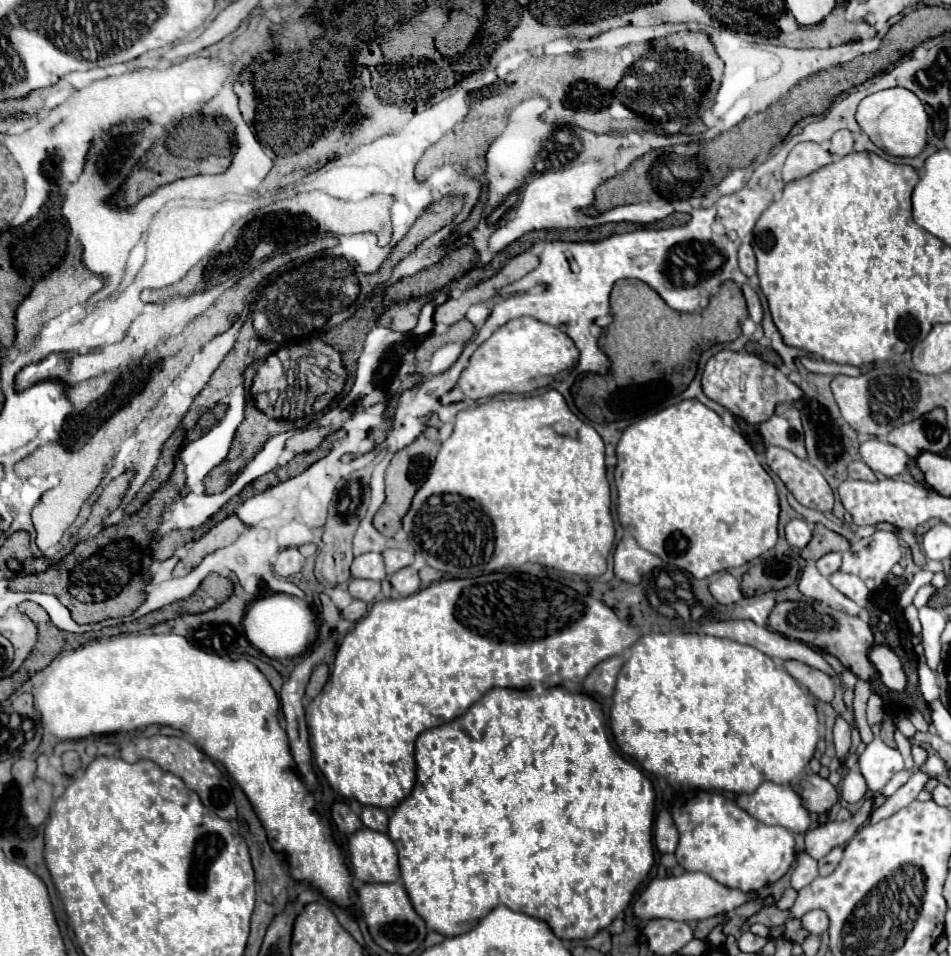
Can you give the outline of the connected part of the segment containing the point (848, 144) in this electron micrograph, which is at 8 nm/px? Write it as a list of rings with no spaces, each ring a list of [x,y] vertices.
[[[841,129],[837,131],[833,137],[831,137],[831,145],[829,145],[829,151],[837,157],[843,157],[843,155],[849,155],[853,151],[853,133],[847,131],[847,129]]]

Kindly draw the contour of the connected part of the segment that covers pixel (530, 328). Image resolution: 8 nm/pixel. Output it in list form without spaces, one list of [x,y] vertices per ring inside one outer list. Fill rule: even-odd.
[[[519,317],[499,327],[477,347],[467,369],[459,377],[459,389],[473,401],[499,393],[531,393],[551,385],[559,373],[571,371],[577,361],[579,349],[567,333],[533,317]]]

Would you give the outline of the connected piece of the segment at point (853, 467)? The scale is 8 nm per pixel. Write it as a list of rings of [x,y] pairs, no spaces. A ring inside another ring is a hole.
[[[853,461],[849,465],[849,477],[851,479],[863,479],[863,481],[875,481],[875,473],[863,463],[863,461]]]

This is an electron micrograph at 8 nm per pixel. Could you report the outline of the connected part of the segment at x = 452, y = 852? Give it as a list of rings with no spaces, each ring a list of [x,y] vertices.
[[[533,685],[527,689],[495,687],[487,691],[465,715],[451,723],[421,733],[415,741],[417,783],[411,795],[395,807],[389,819],[389,837],[399,851],[401,881],[415,911],[423,917],[429,929],[455,937],[471,931],[493,907],[507,905],[513,911],[543,919],[551,925],[559,939],[589,939],[597,931],[611,925],[629,903],[639,883],[649,875],[655,863],[653,826],[655,791],[640,767],[623,758],[613,747],[605,731],[605,717],[601,705],[587,693],[571,693],[563,685],[545,687]]]

